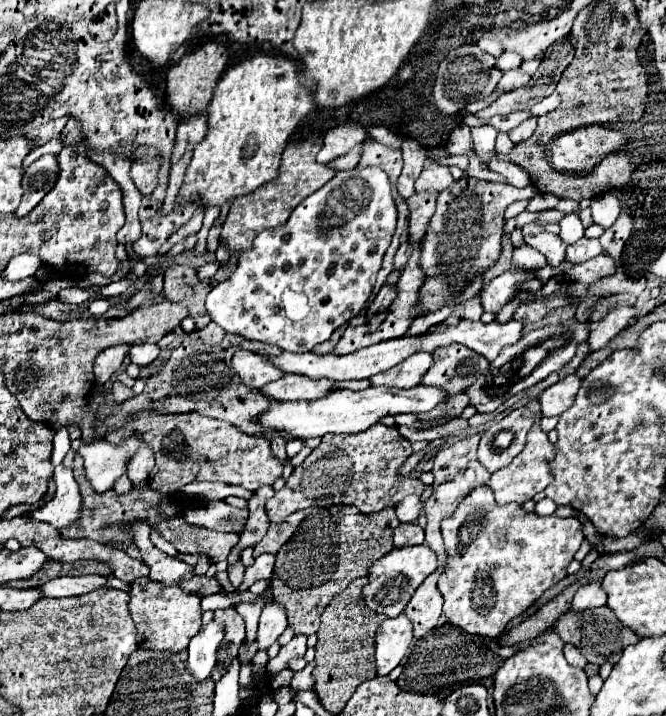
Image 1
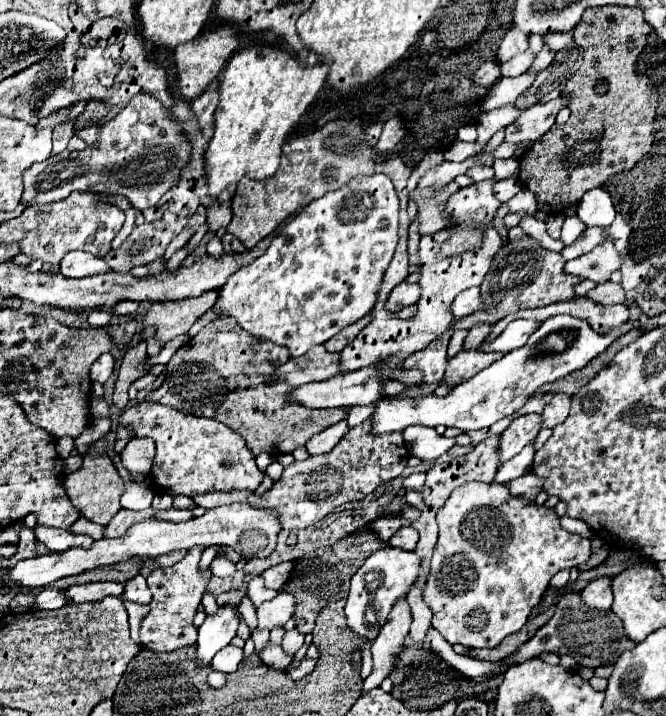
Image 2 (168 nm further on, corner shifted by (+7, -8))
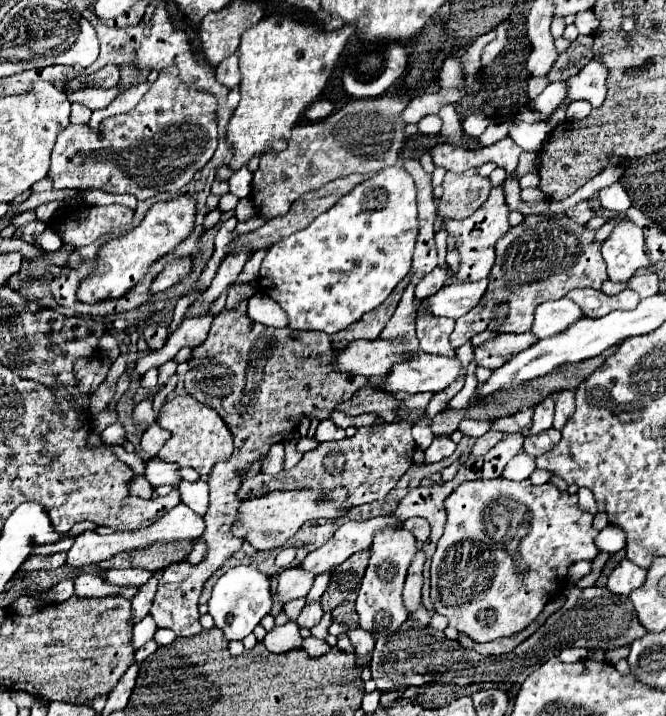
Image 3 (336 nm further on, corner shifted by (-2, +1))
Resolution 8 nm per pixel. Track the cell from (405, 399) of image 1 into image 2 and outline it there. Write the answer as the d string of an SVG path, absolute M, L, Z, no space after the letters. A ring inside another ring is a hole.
M554 315L542 323L542 327L532 335L532 339L528 339L528 343L524 347L504 355L500 361L492 363L490 367L486 367L484 371L474 375L470 381L454 387L454 391L444 399L440 399L436 395L416 397L416 399L404 397L404 399L394 399L394 401L390 401L388 397L380 399L380 403L374 403L374 407L376 407L376 411L372 415L374 433L402 431L414 423L422 423L428 427L436 427L436 425L460 427L466 431L484 429L484 427L492 425L494 421L518 411L528 401L528 397L544 383L556 381L576 369L586 367L594 357L604 353L618 337L622 337L630 329L634 329L632 321L628 321L626 325L618 327L618 329L612 329L608 333L596 333L582 319L574 319L570 315ZM550 333L560 333L566 339L566 349L562 353L550 353L540 347L542 341Z

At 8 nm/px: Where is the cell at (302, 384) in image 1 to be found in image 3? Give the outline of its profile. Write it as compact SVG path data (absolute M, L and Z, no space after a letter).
M421 352L393 366L393 370L389 370L389 376L381 380L381 388L389 394L441 392L459 376L459 368L459 360Z

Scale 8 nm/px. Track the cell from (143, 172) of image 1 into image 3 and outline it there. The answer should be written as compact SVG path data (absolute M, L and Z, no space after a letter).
M165 68L131 112L103 120L97 130L89 130L87 124L69 124L57 138L47 176L53 182L53 188L133 194L137 200L153 198L159 192L179 192L195 176L195 172L211 160L217 148L215 110L215 96L187 88L177 78L177 68Z

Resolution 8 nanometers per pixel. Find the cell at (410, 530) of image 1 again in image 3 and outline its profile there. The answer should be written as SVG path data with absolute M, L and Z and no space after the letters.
M409 518L403 522L403 528L413 532L419 542L425 542L429 538L429 522L425 518Z

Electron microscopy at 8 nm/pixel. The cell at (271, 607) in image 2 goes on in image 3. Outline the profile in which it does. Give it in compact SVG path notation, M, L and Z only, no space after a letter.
M287 568L279 574L279 586L275 590L275 598L281 604L287 604L289 600L305 598L313 586L313 580L315 574L311 572L303 572L301 568Z

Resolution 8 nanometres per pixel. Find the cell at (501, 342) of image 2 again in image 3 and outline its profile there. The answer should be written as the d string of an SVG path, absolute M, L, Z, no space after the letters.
M569 298L543 302L535 310L535 320L533 320L531 332L537 338L547 338L557 332L563 332L567 326L571 326L581 316L583 316L583 312Z

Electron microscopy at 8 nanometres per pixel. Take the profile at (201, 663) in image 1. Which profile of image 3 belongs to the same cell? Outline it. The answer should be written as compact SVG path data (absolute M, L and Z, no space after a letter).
M239 564L229 568L213 586L213 594L209 600L209 614L215 620L215 626L225 634L225 640L243 640L253 628L261 622L265 614L269 614L273 606L273 598L269 592L267 574L259 572L251 564Z

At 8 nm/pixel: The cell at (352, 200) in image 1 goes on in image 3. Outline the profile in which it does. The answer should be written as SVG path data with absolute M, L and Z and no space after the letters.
M399 164L381 168L375 176L367 178L367 182L357 184L349 194L339 198L333 208L319 214L305 230L273 244L261 262L257 284L263 288L263 294L273 298L287 314L289 328L319 330L331 336L379 306L407 276L417 228L419 222L413 178Z

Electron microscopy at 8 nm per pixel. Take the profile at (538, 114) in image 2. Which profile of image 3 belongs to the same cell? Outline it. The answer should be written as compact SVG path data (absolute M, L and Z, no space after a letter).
M589 62L579 74L567 80L567 94L559 106L565 106L573 100L587 100L593 108L601 106L607 94L605 78L605 66L601 66L599 62Z

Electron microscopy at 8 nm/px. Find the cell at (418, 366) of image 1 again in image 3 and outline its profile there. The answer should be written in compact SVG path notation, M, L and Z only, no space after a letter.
M565 214L557 216L525 216L525 220L511 228L499 242L497 242L497 258L489 276L487 292L483 294L481 302L461 316L455 324L455 330L451 334L451 348L463 346L469 338L483 330L495 330L495 332L527 332L533 324L533 310L545 302L565 296L573 288L595 288L599 290L601 284L607 280L605 262L601 258L601 244L595 242L595 232L585 230L581 224L571 222Z

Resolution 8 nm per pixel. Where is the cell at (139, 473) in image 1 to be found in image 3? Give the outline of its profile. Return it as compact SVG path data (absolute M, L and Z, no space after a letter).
M153 424L149 430L143 432L141 436L141 450L147 452L149 456L157 456L157 452L163 448L163 444L171 438L171 434L157 424Z

